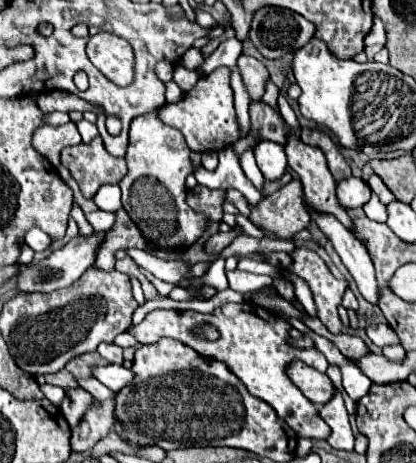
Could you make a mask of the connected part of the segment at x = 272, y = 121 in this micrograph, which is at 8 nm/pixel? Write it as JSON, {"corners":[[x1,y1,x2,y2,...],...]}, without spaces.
{"corners":[[251,102,249,116,251,116,251,130,249,130,249,134,233,144,233,150,235,150,237,158,241,158,247,148,253,148,253,144,257,140,275,140,275,142,285,144,285,132,287,130,291,130,293,134,299,134,297,130,289,128,283,122,283,118,273,108,269,108,263,102]]}

